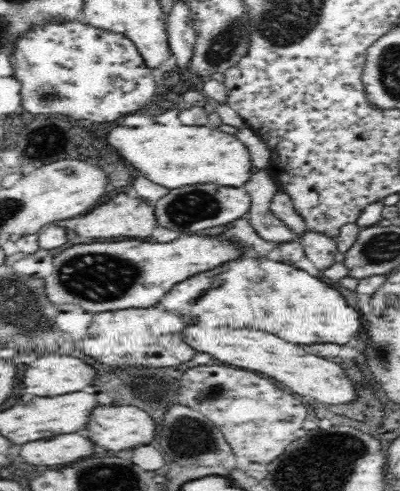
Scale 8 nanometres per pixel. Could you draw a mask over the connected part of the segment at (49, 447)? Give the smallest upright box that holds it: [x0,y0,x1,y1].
[20,433,94,465]

